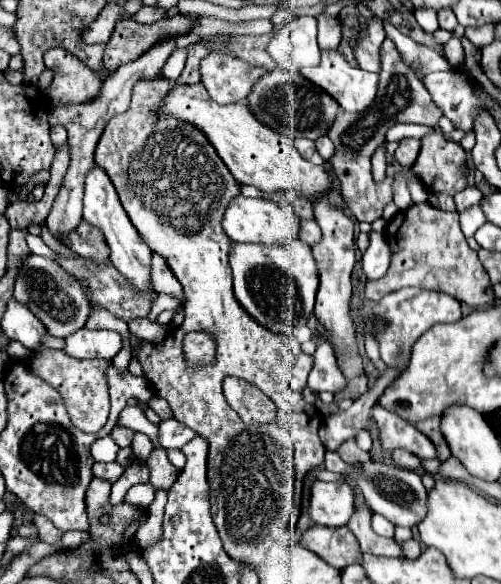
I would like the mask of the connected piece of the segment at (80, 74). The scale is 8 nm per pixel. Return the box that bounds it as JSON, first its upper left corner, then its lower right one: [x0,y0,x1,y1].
[45,47,101,105]

